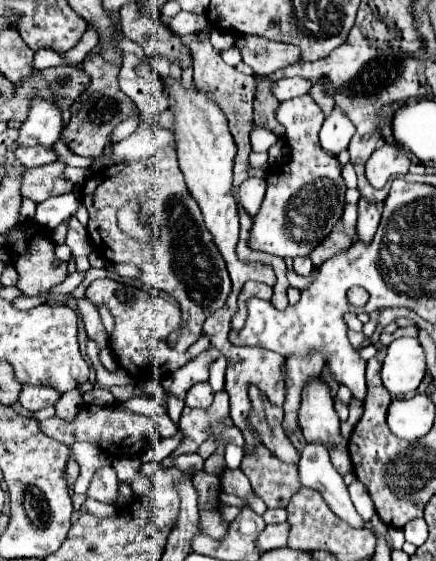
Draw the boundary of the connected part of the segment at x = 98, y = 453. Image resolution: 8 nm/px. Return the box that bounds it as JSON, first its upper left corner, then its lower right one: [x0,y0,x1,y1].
[70,443,112,495]

